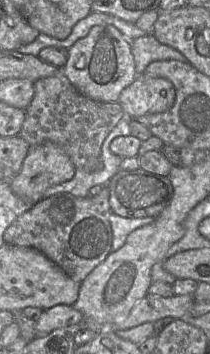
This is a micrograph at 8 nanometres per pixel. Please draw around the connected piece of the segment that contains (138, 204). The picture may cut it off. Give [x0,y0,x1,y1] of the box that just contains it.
[106,167,173,218]

